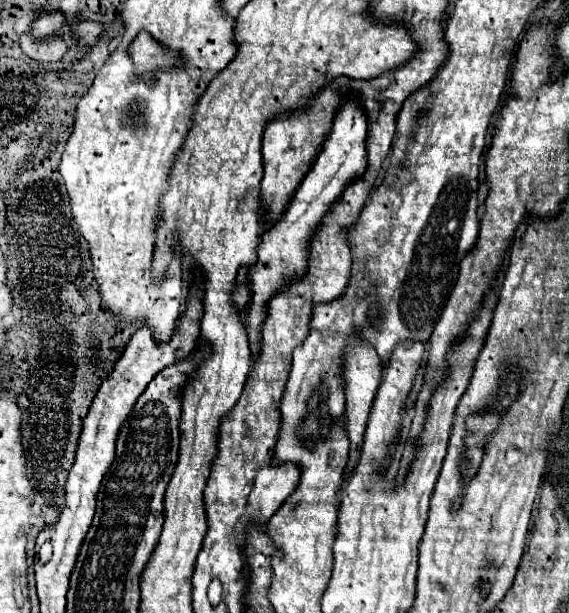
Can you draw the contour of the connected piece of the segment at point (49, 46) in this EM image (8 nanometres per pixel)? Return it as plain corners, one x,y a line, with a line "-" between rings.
24,32
20,36
20,48
28,58
32,58
36,62
58,62
64,58
64,54
68,50
62,36
56,36
54,40
50,38
44,42
36,42
34,38
30,38
28,32

